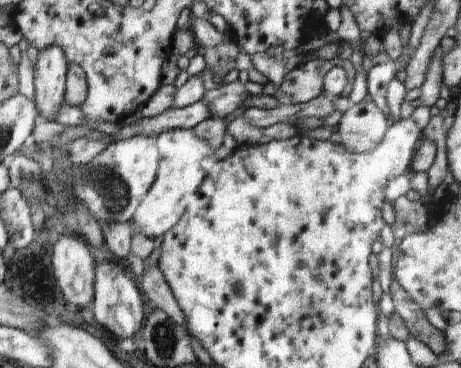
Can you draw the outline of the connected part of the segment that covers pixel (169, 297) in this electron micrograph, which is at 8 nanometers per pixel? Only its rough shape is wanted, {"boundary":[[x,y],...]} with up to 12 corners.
{"boundary":[[145,264],[140,286],[154,308],[185,326],[183,310],[158,264]]}

